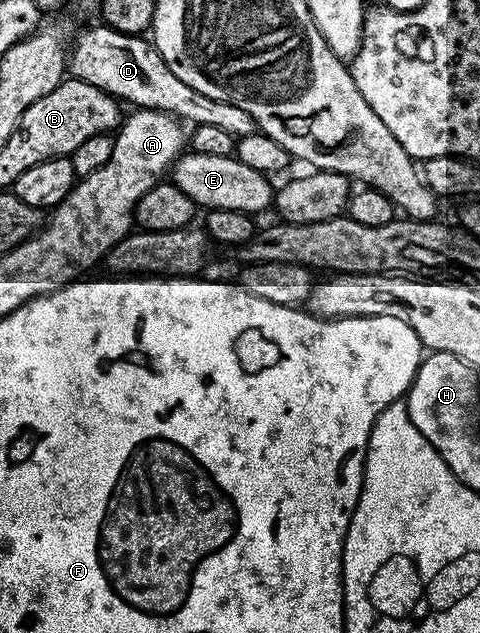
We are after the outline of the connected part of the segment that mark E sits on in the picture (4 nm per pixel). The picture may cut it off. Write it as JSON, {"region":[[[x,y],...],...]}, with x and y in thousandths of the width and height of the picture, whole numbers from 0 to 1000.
{"region":[[[396,237],[371,248],[356,265],[356,286],[381,305],[398,311],[413,329],[427,327],[435,333],[508,333],[513,340],[533,341],[533,333],[563,332],[573,314],[571,291],[560,291],[554,272],[523,267],[523,261],[506,261],[485,245],[473,248],[440,248],[440,242],[415,242]]]}

